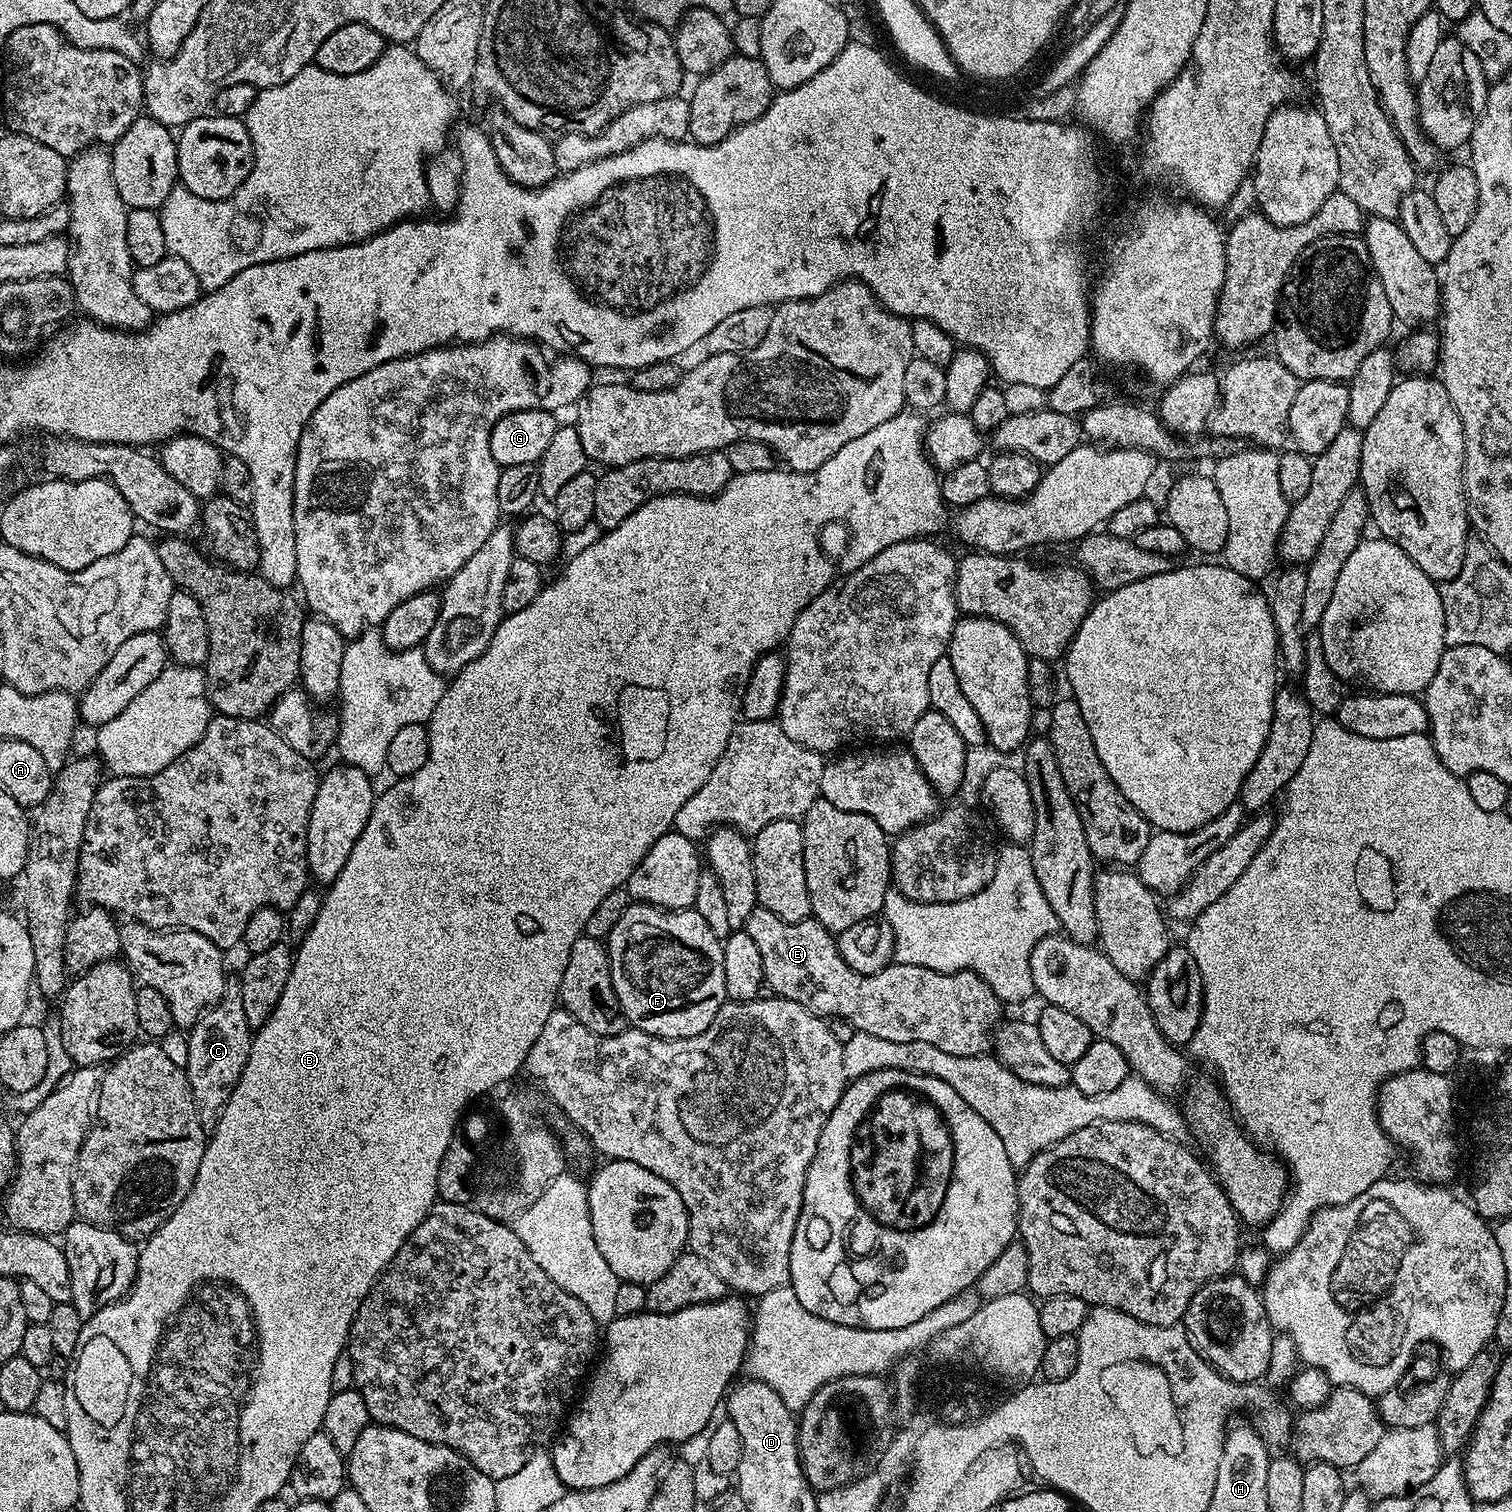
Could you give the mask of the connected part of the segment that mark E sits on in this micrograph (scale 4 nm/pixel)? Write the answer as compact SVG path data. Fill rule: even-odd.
M757 906L746 918L743 932L750 934L762 953L764 982L782 1000L798 1002L821 1018L835 1018L852 1025L857 1032L870 1034L877 1042L888 1044L933 1044L948 1056L976 1056L989 1051L990 1037L1001 1023L1002 1002L977 972L939 972L917 964L893 962L881 972L867 976L846 966L836 945L836 936L814 918L802 922L782 922L778 914Z

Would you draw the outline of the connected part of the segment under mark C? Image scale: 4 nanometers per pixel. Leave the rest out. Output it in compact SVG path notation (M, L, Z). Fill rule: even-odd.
M225 994L213 1004L187 1033L188 1038L188 1085L192 1088L192 1098L198 1105L200 1120L205 1129L215 1128L224 1105L240 1081L242 1070L252 1049L254 1029L246 1020L246 1010L242 1008L242 998L238 994Z

